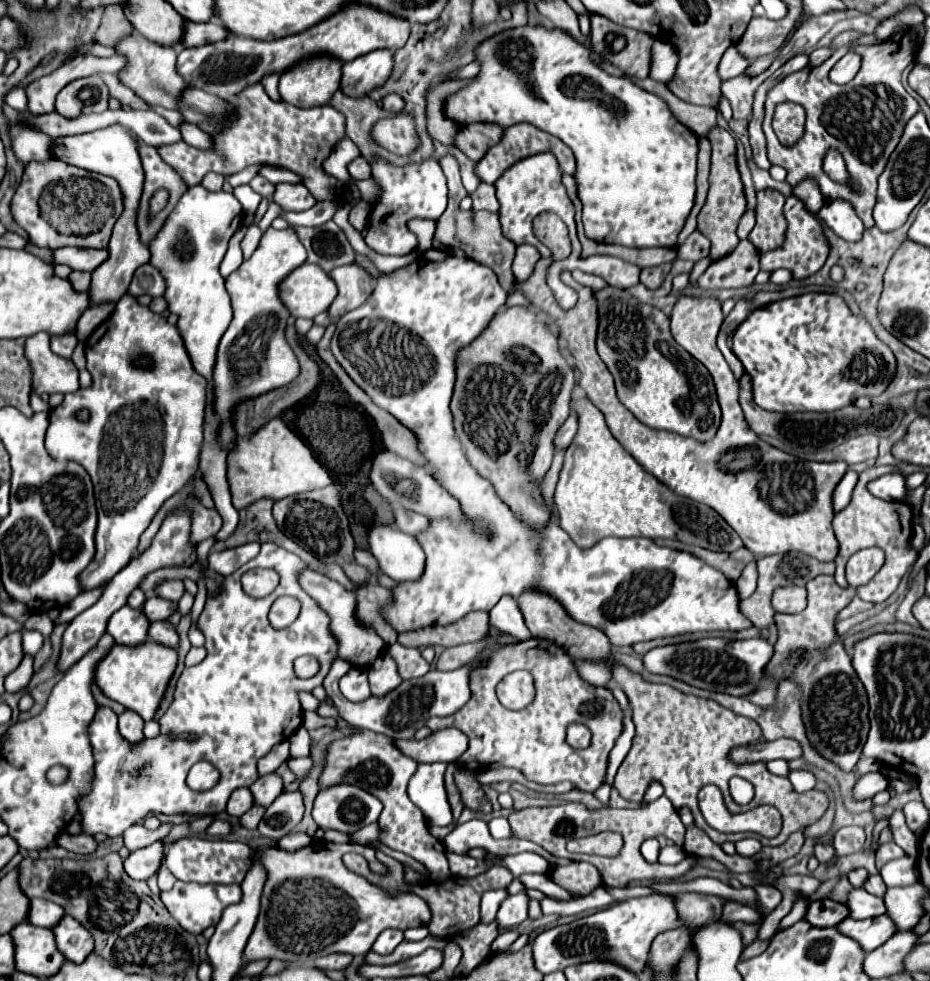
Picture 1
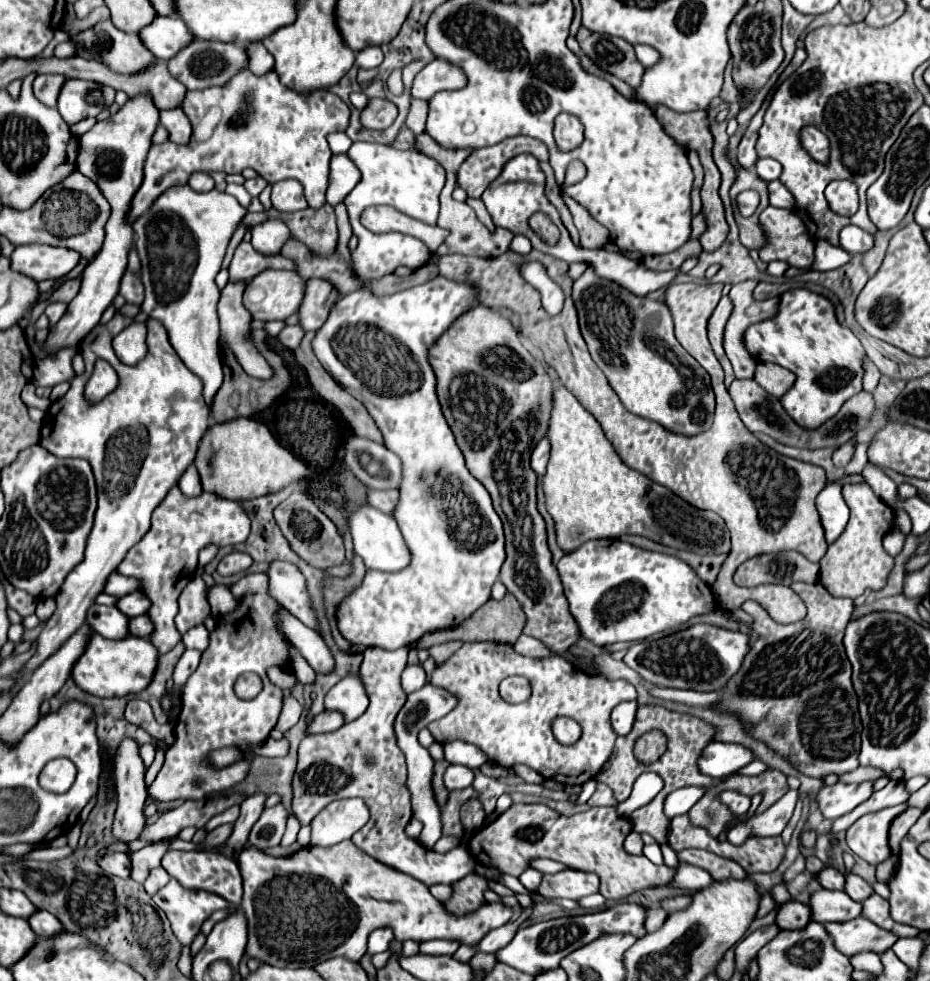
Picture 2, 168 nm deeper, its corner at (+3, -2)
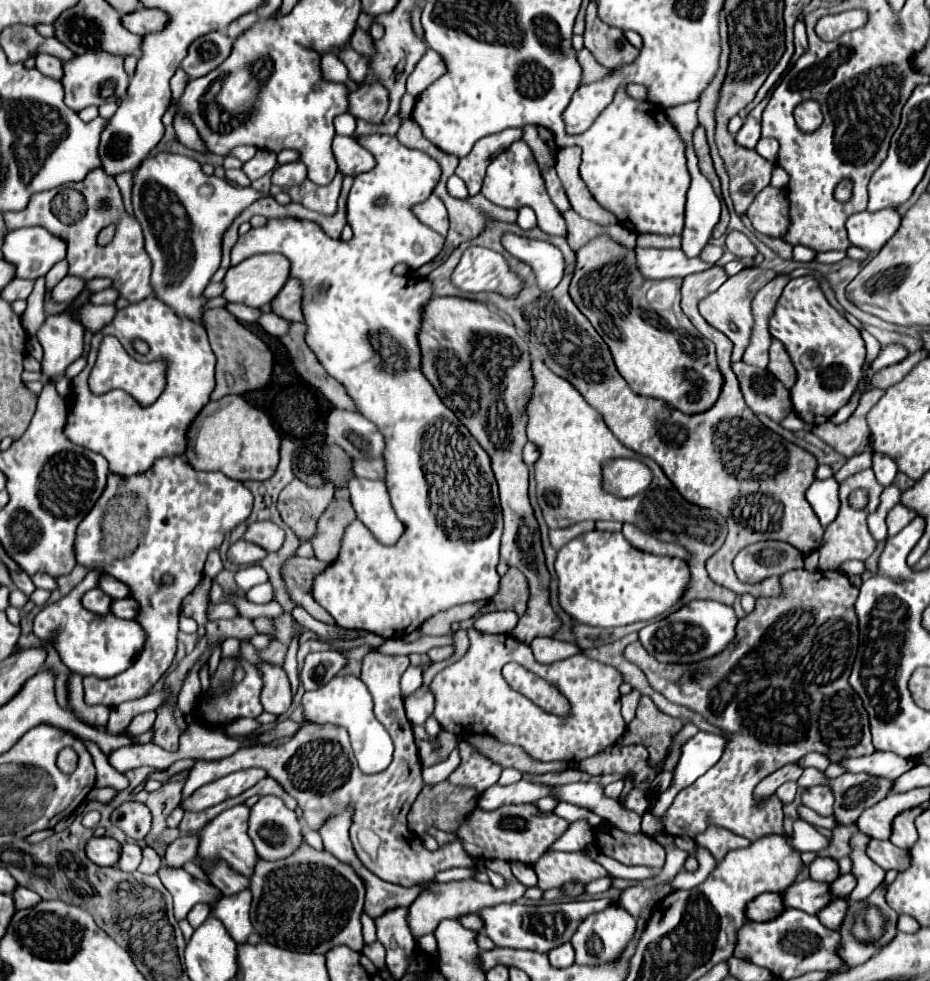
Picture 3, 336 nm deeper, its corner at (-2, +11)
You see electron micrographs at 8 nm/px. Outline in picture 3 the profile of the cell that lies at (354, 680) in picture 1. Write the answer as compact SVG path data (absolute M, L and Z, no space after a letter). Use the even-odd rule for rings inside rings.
M336 676L332 678L326 686L314 690L314 692L304 692L302 696L302 714L304 720L310 724L334 724L342 726L350 734L350 742L356 754L356 760L360 764L360 770L366 774L376 774L388 768L392 762L392 740L386 728L376 720L372 712L372 696L366 688L366 684L356 678L356 676Z

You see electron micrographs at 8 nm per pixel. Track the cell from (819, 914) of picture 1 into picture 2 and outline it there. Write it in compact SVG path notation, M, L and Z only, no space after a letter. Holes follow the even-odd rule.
M789 901L783 903L779 913L777 913L777 921L775 921L781 929L801 929L807 927L807 923L811 923L811 907L799 901Z

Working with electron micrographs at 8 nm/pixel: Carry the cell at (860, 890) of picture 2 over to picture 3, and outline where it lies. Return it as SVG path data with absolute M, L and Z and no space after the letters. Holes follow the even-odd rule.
M844 874L844 876L838 876L832 884L830 884L830 894L834 898L848 898L848 894L854 890L854 878L852 874Z

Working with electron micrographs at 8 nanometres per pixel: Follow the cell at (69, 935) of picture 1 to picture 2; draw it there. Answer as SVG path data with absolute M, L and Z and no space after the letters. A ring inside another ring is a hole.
M37 911L31 919L29 925L33 927L33 931L37 935L41 935L43 939L51 939L55 935L61 935L65 931L65 927L59 923L59 919L55 915L51 915L49 911Z

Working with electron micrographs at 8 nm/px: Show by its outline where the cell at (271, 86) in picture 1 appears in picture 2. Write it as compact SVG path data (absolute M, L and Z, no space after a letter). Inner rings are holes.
M249 43L247 51L251 51L249 69L255 75L265 75L265 73L273 71L273 55L263 47L263 43Z

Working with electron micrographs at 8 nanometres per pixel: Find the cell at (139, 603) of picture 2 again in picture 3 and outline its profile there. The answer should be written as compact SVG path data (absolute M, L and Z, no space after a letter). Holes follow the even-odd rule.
M100 574L100 580L98 580L98 588L108 594L110 598L126 598L128 596L128 588L118 582L116 578L112 578L110 574Z

